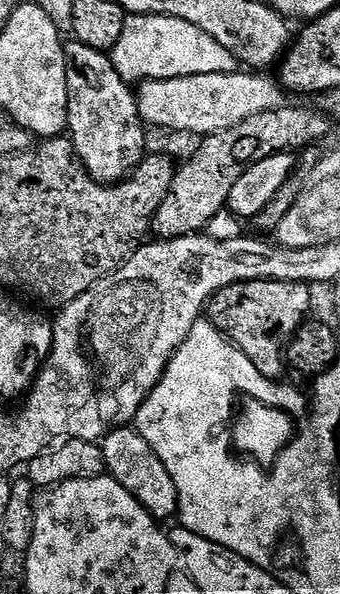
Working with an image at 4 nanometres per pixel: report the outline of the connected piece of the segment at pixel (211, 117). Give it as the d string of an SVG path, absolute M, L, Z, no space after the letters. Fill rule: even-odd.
M238 69L232 75L230 73L206 73L205 75L195 75L194 77L174 77L173 79L146 79L143 83L135 88L137 107L140 110L140 115L143 122L151 127L164 127L166 130L172 131L189 131L192 134L201 136L213 135L219 131L230 129L234 125L238 125L242 121L246 121L246 117L254 117L254 113L266 113L270 109L278 109L285 106L286 92L275 78L267 79L267 74L264 73L249 73L247 70Z

